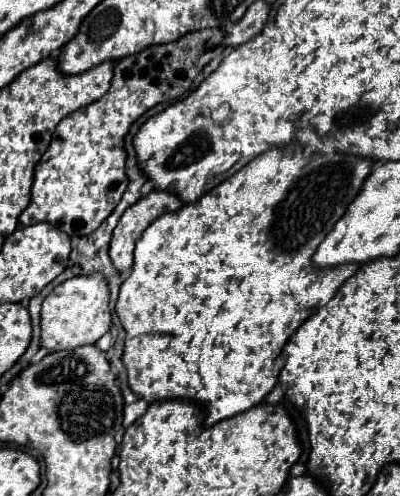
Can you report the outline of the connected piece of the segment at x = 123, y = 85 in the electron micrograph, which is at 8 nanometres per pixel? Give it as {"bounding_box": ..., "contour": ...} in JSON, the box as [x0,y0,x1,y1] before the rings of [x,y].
{"bounding_box":[20,29,224,235],"contour":[[[202,29],[192,31],[188,35],[182,35],[180,39],[156,47],[148,47],[140,51],[140,55],[128,55],[120,59],[114,67],[112,85],[106,91],[104,97],[98,101],[70,113],[64,117],[54,133],[54,139],[46,153],[42,155],[36,173],[34,173],[34,185],[32,185],[32,201],[22,211],[20,223],[32,225],[40,221],[54,223],[60,231],[68,235],[90,235],[100,223],[114,211],[114,207],[120,203],[126,187],[128,187],[128,175],[126,175],[126,149],[124,149],[124,135],[128,133],[130,125],[144,115],[150,107],[166,101],[176,99],[182,93],[186,93],[194,81],[194,77],[218,55],[224,53],[224,31],[222,29]]]}

